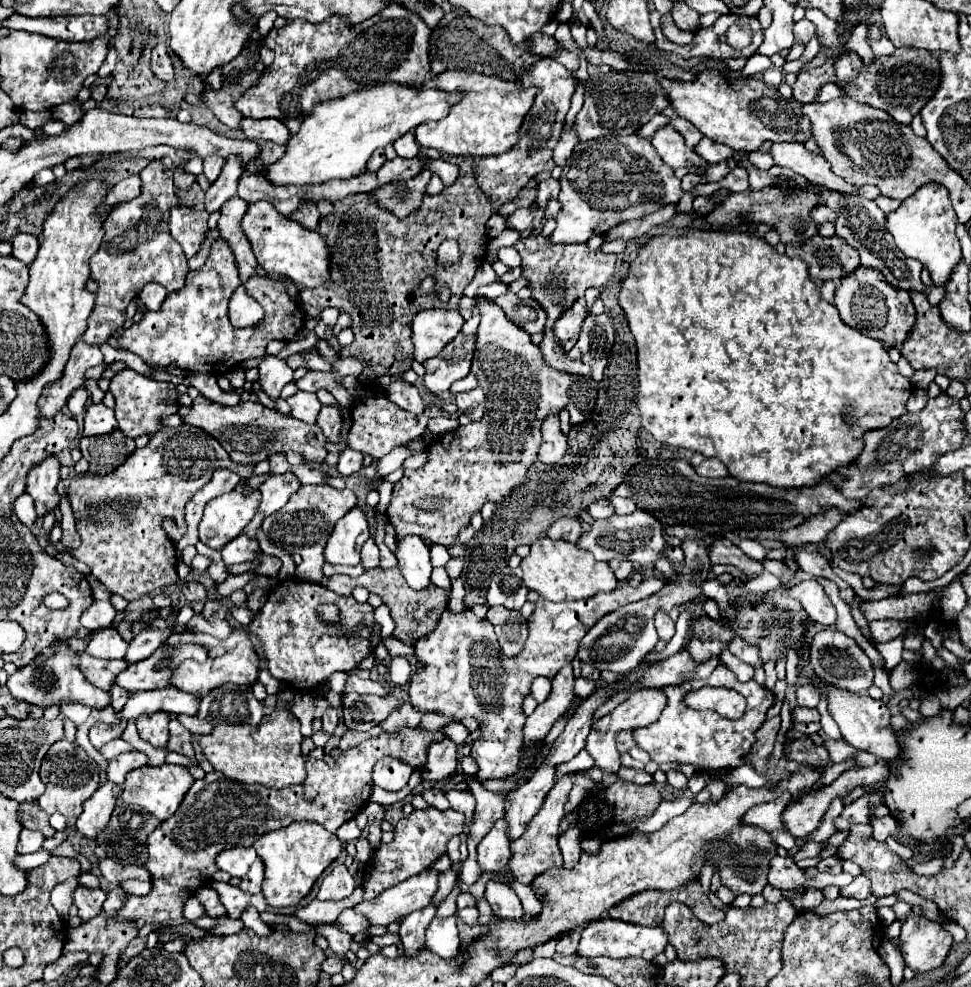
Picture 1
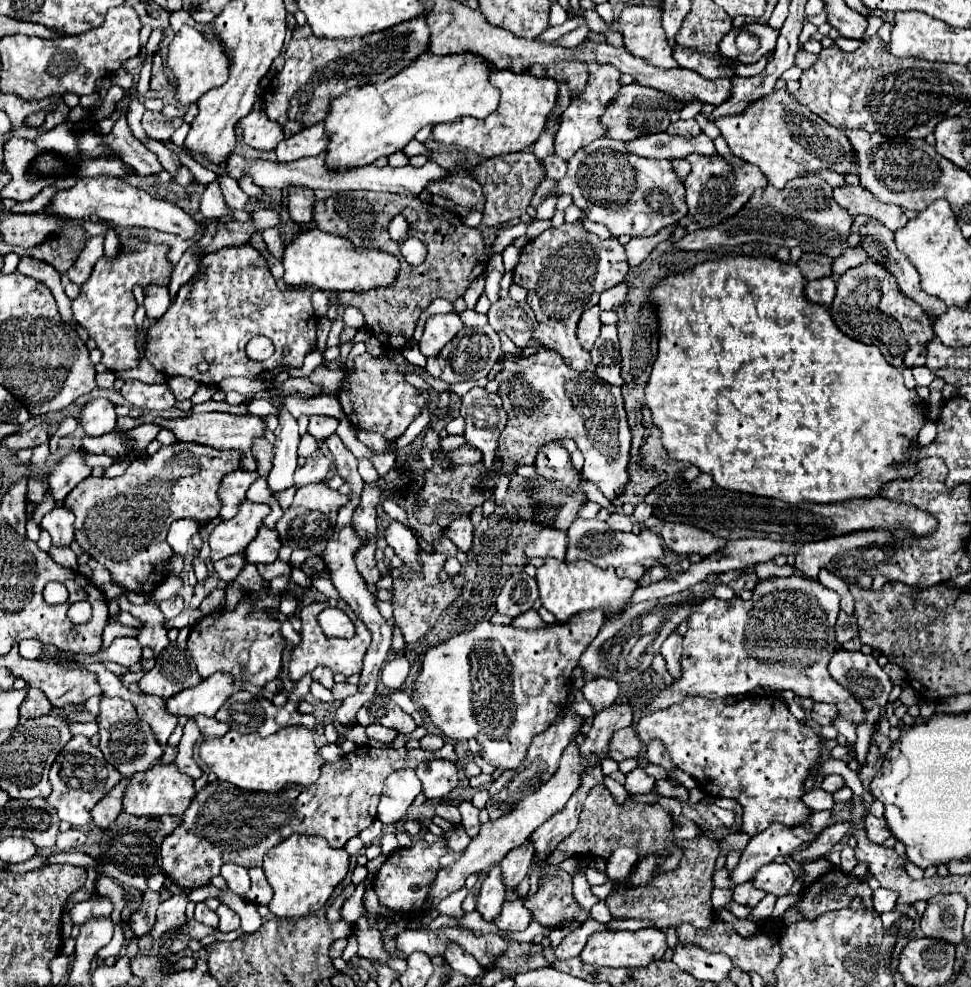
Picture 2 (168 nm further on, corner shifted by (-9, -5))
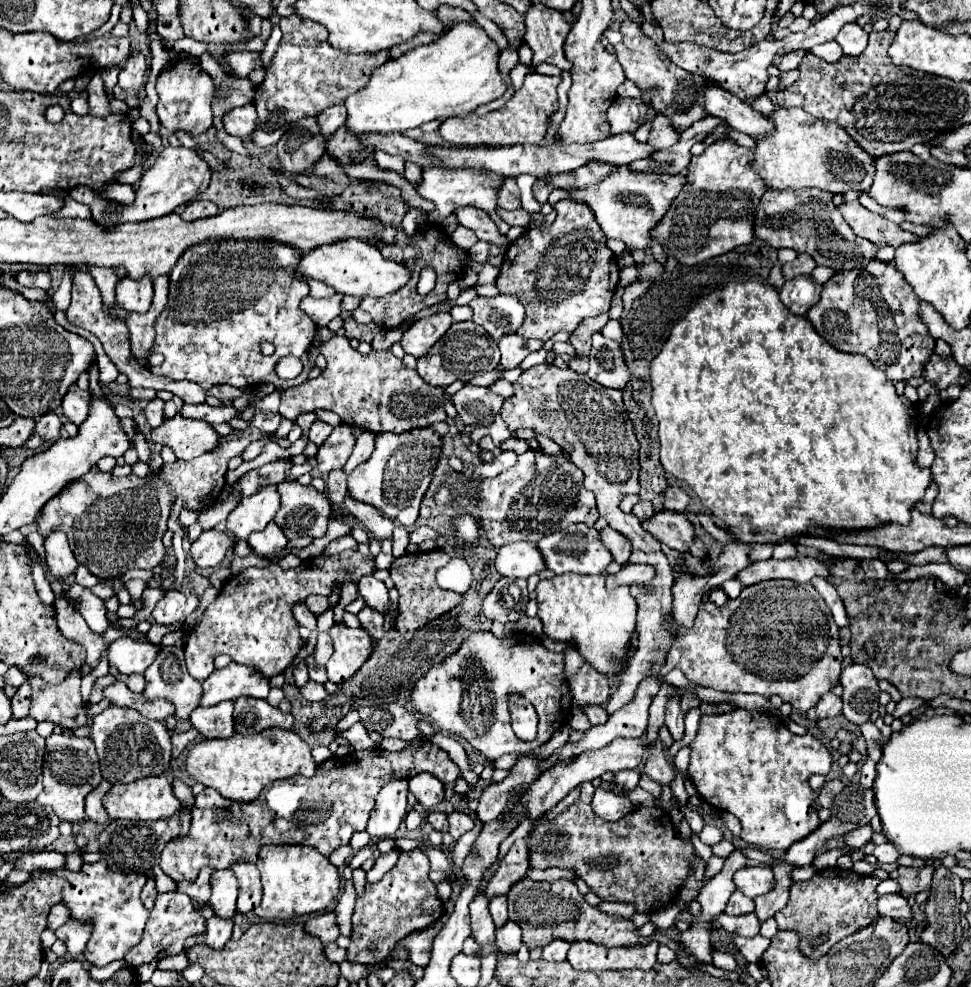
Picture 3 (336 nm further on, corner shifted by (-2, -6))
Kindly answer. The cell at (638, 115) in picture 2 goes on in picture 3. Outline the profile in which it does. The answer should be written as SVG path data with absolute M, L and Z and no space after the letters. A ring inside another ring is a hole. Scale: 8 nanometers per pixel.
M618 98L608 108L608 120L610 120L610 132L622 134L622 132L634 132L646 118L646 106L642 100L630 100L630 98Z

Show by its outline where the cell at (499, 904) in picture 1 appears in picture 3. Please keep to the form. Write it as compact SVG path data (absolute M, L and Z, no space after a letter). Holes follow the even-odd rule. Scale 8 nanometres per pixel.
M510 922L504 926L504 928L498 928L496 930L496 946L502 954L516 954L522 946L522 932L520 932L520 926Z

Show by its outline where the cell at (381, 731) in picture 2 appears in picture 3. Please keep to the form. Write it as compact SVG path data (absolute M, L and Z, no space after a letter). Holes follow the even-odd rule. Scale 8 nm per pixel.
M358 722L354 726L350 726L348 730L338 734L340 738L344 738L346 742L350 742L354 746L354 750L372 750L374 742L368 738L368 732L364 730L364 726Z

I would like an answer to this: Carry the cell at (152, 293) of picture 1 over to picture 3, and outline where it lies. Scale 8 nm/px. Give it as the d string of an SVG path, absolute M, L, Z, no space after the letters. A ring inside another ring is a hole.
M148 276L140 280L120 278L116 284L116 306L128 312L144 314L152 304L152 280Z

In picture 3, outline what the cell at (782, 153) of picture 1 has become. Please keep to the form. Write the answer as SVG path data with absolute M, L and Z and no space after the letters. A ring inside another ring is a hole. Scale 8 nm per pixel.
M846 202L838 210L848 220L850 228L856 232L856 236L862 236L862 238L874 242L878 248L882 248L882 246L898 248L900 244L906 244L906 242L918 242L918 236L904 232L900 226L892 224L884 216L866 210L860 202L852 202L852 204Z

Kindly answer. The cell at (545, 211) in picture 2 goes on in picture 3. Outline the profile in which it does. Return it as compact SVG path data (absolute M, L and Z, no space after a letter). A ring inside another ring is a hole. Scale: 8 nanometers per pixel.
M496 208L496 212L498 212L498 216L508 224L508 226L526 226L526 222L528 222L528 214L524 214L524 210L514 210L514 212L508 212L508 210L504 210L504 208Z

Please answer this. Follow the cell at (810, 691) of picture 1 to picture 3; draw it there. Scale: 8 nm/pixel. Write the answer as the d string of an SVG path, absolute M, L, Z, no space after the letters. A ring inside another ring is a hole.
M826 692L820 702L816 704L816 716L818 718L834 718L842 714L842 698L834 692Z

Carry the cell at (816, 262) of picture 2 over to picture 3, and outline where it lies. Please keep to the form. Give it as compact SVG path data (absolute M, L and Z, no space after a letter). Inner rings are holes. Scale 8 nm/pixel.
M798 254L796 260L792 260L792 262L782 266L782 274L784 274L786 280L790 280L790 278L796 278L800 274L810 274L814 268L816 268L816 262L810 256Z

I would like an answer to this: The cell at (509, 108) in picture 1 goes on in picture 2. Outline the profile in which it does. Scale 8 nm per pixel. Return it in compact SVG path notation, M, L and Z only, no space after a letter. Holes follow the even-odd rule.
M491 71L491 85L499 85L501 89L501 103L487 119L471 119L463 117L455 123L435 125L431 139L445 143L445 145L459 145L475 155L481 157L497 157L505 153L523 151L533 145L541 131L545 129L547 115L551 113L557 101L557 81L553 79L539 79L529 73L511 73L511 71Z

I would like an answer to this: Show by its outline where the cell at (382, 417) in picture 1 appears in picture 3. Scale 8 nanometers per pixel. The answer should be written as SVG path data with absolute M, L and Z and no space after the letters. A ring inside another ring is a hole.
M332 336L330 340L320 344L320 350L322 354L326 354L328 362L324 372L318 378L290 388L282 394L282 402L278 408L278 414L282 418L296 420L304 412L330 410L336 412L344 424L374 434L402 434L408 428L432 426L448 418L444 404L446 400L450 400L450 396L446 394L446 390L426 384L416 370L406 368L390 352L370 352L368 356L362 356L350 346L350 340L346 336Z

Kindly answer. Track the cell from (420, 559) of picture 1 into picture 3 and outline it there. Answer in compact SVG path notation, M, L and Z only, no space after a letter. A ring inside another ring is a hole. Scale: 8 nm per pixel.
M346 494L346 498L344 498L344 506L346 506L346 510L348 510L354 518L358 518L360 524L362 524L370 534L374 534L378 540L384 540L384 538L390 538L390 536L392 536L394 524L392 524L392 520L380 516L380 510L378 510L378 508L374 508L374 506L370 506L370 504L364 504L364 502L358 502L358 500L350 498L348 494Z

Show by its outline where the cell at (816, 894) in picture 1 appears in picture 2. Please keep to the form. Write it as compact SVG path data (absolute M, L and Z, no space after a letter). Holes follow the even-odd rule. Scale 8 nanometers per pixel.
M767 895L759 905L755 905L755 909L753 909L753 913L751 913L751 921L759 923L759 921L769 919L771 913L773 913L773 909L775 909L775 901L777 901L775 895Z

